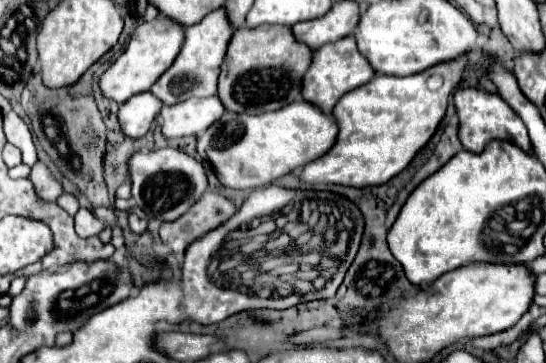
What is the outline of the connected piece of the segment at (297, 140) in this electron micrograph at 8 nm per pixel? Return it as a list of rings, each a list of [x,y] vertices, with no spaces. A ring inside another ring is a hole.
[[[301,100],[301,102],[293,102],[281,110],[275,112],[265,112],[265,114],[235,114],[235,112],[225,112],[221,116],[221,120],[217,120],[215,124],[211,124],[203,134],[199,134],[197,138],[197,152],[211,162],[219,182],[227,188],[237,188],[237,190],[245,190],[245,188],[259,188],[259,186],[267,186],[267,182],[271,184],[273,180],[281,178],[283,174],[289,174],[293,170],[297,170],[299,166],[305,166],[317,158],[321,158],[335,142],[337,138],[337,124],[331,116],[323,114],[319,108],[315,108],[313,104]]]

